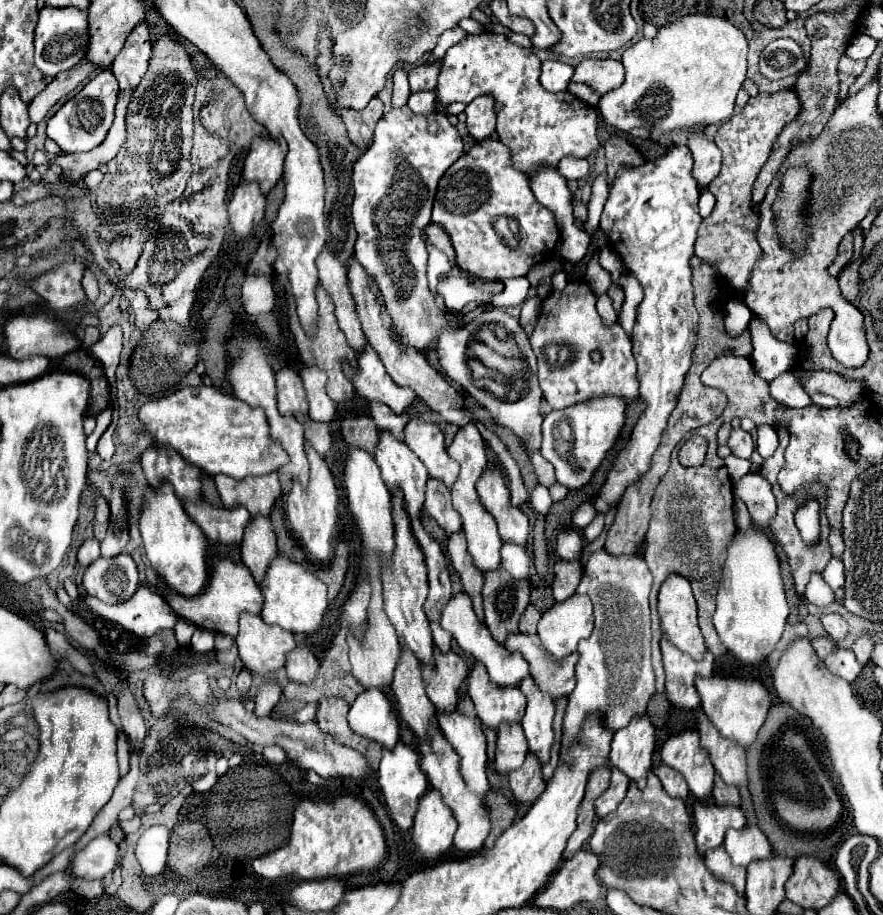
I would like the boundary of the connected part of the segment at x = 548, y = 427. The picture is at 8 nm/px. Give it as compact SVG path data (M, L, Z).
M603 394L567 406L563 410L551 410L545 416L541 454L555 466L557 480L565 488L577 490L591 480L607 450L615 444L615 440L621 434L621 428L625 424L625 406L625 398L615 394Z

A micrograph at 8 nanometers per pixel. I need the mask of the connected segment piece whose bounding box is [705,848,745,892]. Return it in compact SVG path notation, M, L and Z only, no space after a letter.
M725 848L709 850L705 854L705 866L719 880L723 880L727 884L733 884L733 888L737 892L743 892L745 890L745 868L733 866L731 864L731 858L725 852Z

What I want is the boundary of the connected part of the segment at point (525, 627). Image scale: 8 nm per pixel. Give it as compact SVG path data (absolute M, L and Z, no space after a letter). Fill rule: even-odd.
M529 604L529 606L527 606L527 610L525 610L525 614L521 616L519 630L521 630L521 632L529 632L529 634L537 634L537 632L535 632L535 628L537 628L539 618L541 618L541 614L537 612L537 608L533 608L533 606Z

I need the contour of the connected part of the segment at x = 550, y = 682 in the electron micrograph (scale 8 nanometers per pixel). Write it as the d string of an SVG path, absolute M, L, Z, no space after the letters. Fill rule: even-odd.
M511 634L505 642L509 652L521 652L521 656L529 662L535 684L541 692L549 694L553 700L569 696L575 688L575 662L577 652L569 654L563 660L553 660L549 652L543 648L539 636L527 634Z

